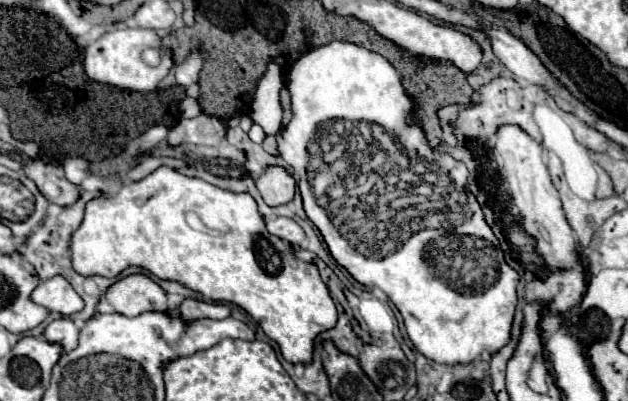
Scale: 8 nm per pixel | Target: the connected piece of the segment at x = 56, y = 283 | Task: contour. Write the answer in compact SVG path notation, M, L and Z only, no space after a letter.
M51 278L43 280L31 294L31 300L49 312L59 312L63 316L71 316L83 310L83 300L75 294L73 286L65 278Z

